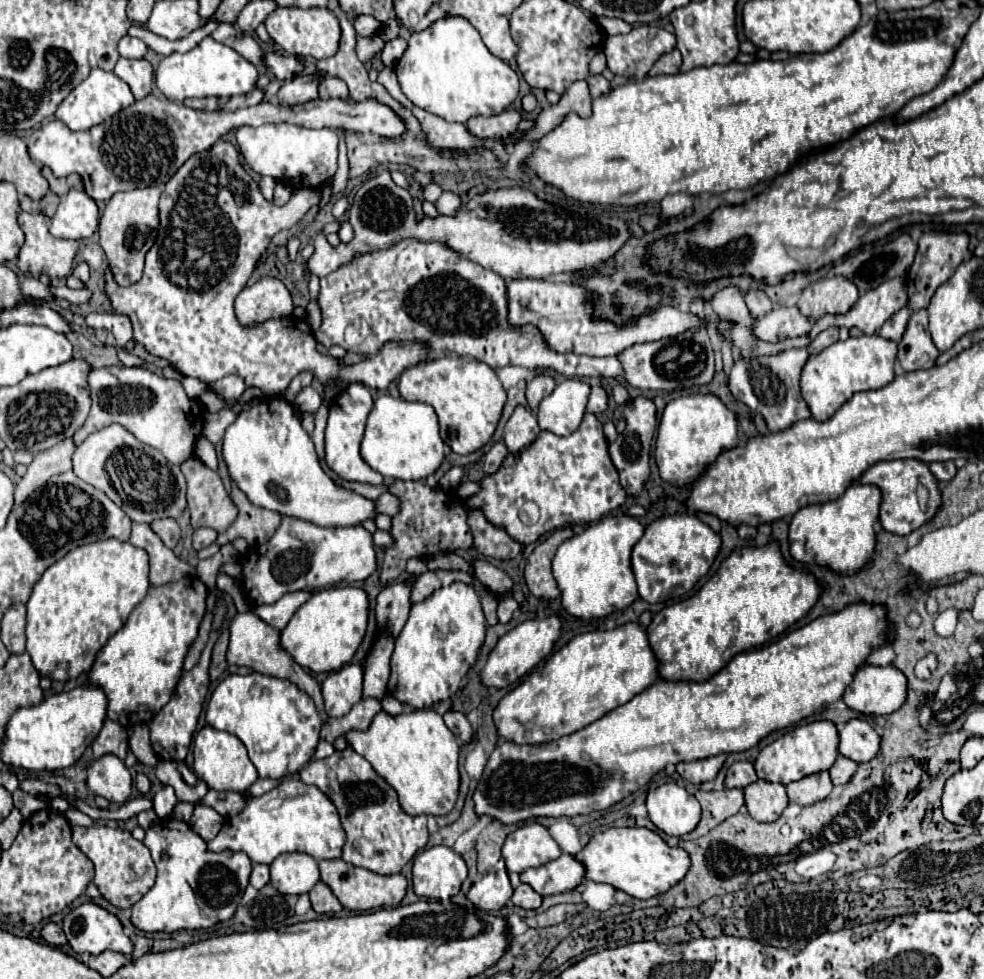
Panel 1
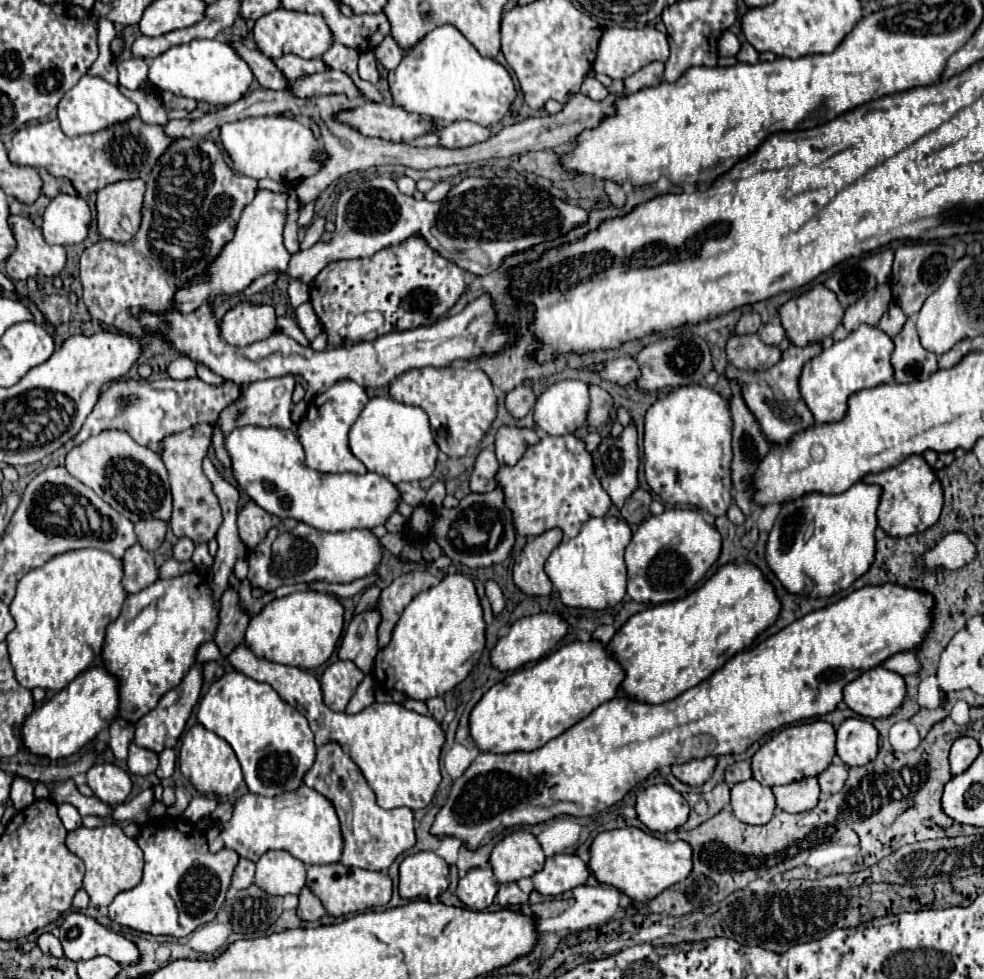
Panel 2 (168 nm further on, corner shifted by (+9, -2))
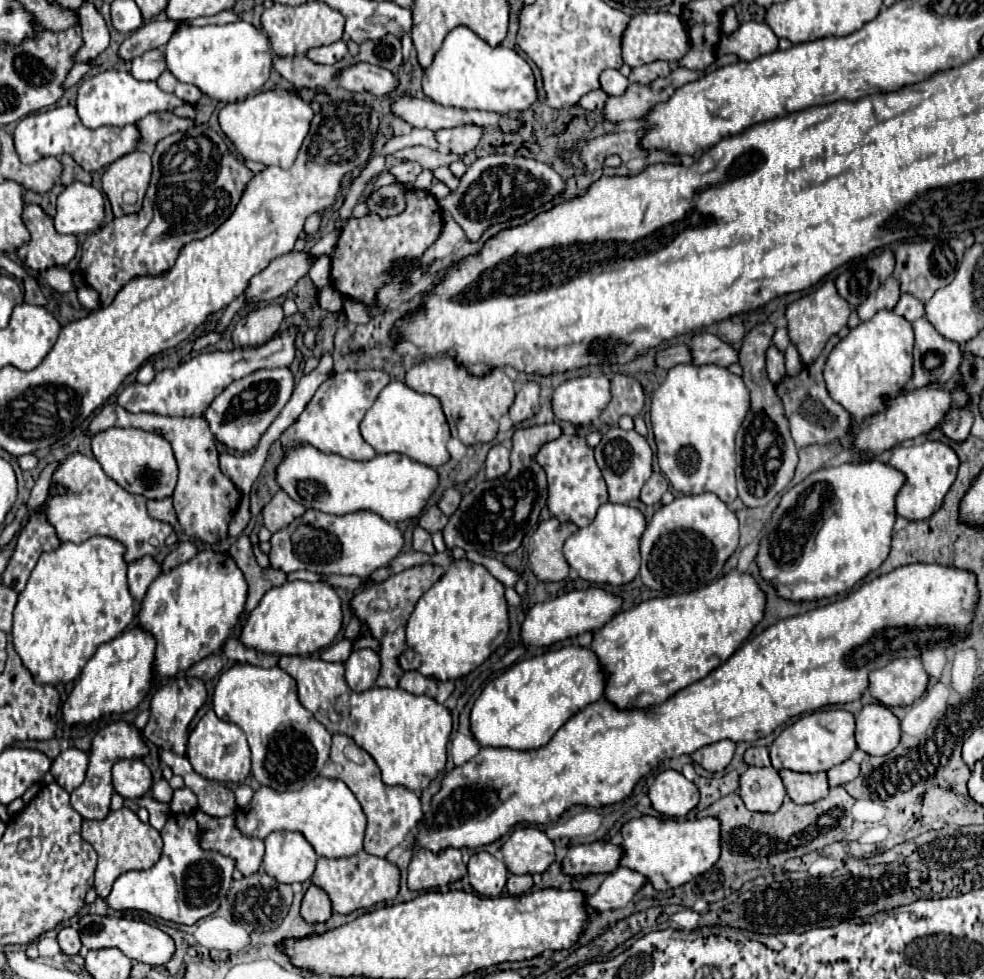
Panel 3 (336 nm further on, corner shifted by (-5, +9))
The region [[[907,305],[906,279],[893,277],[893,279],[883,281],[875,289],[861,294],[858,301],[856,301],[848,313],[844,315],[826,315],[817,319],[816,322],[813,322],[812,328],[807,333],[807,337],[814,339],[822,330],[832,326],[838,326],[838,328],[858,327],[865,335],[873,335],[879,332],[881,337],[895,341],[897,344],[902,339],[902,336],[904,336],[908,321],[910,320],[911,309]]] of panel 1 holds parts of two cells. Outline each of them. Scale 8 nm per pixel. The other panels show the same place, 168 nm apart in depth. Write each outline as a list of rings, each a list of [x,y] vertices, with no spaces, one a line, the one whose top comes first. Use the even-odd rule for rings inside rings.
[[[893,277],[893,279],[883,281],[883,283],[878,285],[875,289],[861,294],[858,301],[856,301],[848,313],[844,315],[826,315],[825,317],[817,319],[816,322],[813,322],[812,328],[810,328],[810,331],[807,333],[807,337],[814,339],[822,330],[832,326],[838,326],[838,328],[858,327],[858,329],[863,331],[863,334],[873,335],[874,333],[879,332],[882,325],[885,325],[886,321],[888,321],[894,313],[900,311],[902,307],[907,307],[907,305],[908,296],[906,279]]]
[[[902,307],[900,311],[894,313],[894,315],[886,321],[885,325],[882,325],[882,328],[879,330],[879,335],[885,339],[895,341],[897,344],[902,339],[902,336],[904,336],[904,332],[906,332],[910,316],[911,309]]]

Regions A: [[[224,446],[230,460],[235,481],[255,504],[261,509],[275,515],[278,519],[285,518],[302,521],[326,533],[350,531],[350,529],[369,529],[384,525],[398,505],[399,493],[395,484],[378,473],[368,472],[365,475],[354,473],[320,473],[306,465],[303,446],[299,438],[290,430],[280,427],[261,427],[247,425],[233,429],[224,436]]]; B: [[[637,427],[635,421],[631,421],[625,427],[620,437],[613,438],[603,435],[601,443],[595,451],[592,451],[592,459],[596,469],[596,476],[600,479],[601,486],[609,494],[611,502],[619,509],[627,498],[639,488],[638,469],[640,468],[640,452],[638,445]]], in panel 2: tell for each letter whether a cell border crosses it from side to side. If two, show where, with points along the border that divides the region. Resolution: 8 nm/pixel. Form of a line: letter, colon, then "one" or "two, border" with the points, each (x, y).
A: one
B: one

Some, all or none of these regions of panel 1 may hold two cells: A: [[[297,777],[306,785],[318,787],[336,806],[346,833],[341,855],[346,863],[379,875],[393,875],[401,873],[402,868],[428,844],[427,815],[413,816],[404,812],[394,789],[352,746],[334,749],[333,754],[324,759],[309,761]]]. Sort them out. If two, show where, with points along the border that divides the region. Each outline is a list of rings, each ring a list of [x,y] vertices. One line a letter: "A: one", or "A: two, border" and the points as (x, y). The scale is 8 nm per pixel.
A: one

